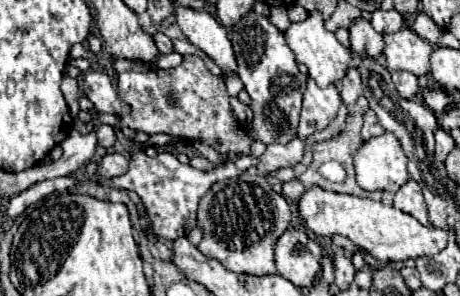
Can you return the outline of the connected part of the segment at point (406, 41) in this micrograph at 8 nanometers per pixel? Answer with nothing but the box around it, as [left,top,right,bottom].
[382,26,432,76]

